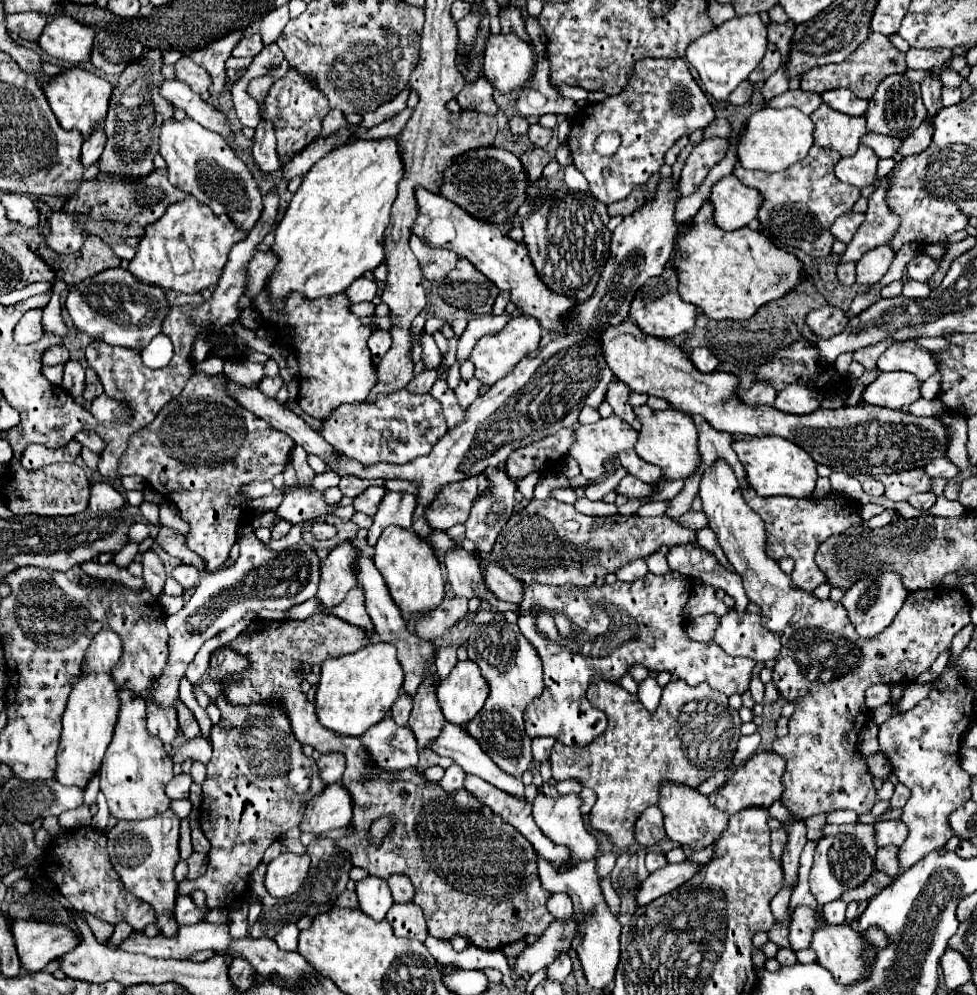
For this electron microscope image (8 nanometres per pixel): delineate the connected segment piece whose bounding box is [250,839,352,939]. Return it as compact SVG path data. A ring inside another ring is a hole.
M314 839L306 847L306 853L312 859L310 873L308 873L302 889L298 893L294 893L294 897L274 901L274 897L266 895L266 889L264 889L264 865L260 865L258 869L254 869L250 873L250 885L252 885L254 893L260 895L260 899L262 899L262 913L260 913L258 921L250 927L250 937L268 937L268 939L272 939L282 929L282 925L296 923L304 915L316 917L320 913L328 913L334 907L336 897L346 889L346 881L350 879L348 871L352 867L350 867L350 861L346 861L346 853L338 853L338 847L334 845L332 839Z

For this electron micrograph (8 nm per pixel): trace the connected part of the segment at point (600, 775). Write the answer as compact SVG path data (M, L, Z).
M598 681L588 689L588 701L606 713L608 727L586 747L568 747L564 743L556 743L552 747L550 763L552 777L560 779L580 779L584 787L592 789L598 795L596 805L590 811L590 825L596 831L602 831L610 837L610 843L616 847L630 847L636 843L634 839L634 823L644 809L658 803L660 781L678 781L688 787L698 787L706 779L714 777L718 771L726 771L732 767L732 757L736 753L736 745L740 739L740 715L728 705L728 697L722 693L714 693L710 685L690 687L686 681L670 681L664 691L660 705L654 713L646 711L636 695L630 695L620 685L606 685L606 681Z

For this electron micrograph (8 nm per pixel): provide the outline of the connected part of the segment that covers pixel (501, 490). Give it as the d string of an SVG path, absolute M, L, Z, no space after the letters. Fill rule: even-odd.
M496 467L486 469L484 475L490 477L494 489L490 489L490 497L480 497L474 503L474 509L468 521L464 523L464 535L476 545L478 553L488 555L492 553L492 547L496 543L498 533L502 531L502 525L506 525L506 521L512 515L516 485L508 477L502 477L502 473L498 473Z

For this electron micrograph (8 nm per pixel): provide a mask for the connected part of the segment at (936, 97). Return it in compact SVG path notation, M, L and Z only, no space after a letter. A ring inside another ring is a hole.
M928 77L922 81L922 101L926 105L926 111L928 111L928 117L926 121L934 121L936 113L942 109L942 103L940 103L940 91L942 91L942 83Z

